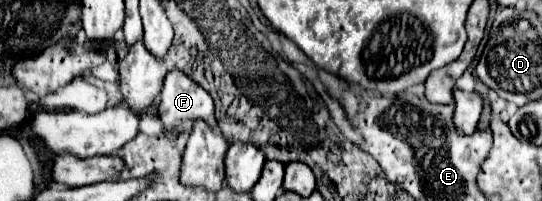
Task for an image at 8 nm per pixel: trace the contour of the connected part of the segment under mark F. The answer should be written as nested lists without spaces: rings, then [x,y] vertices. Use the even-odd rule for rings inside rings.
[[[176,68],[166,74],[164,88],[160,92],[158,118],[166,132],[176,134],[190,134],[194,122],[202,118],[210,128],[216,128],[212,96]]]

